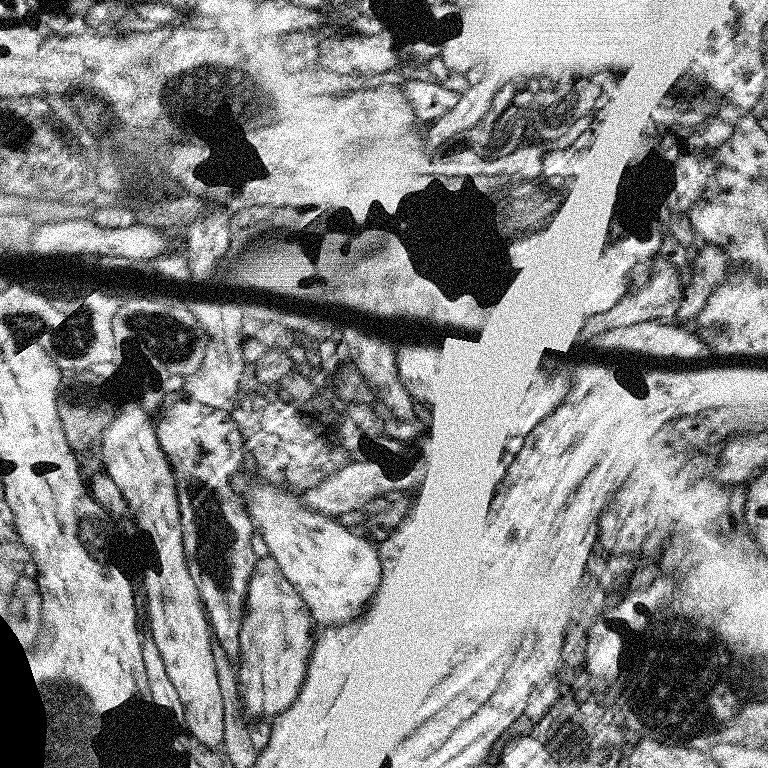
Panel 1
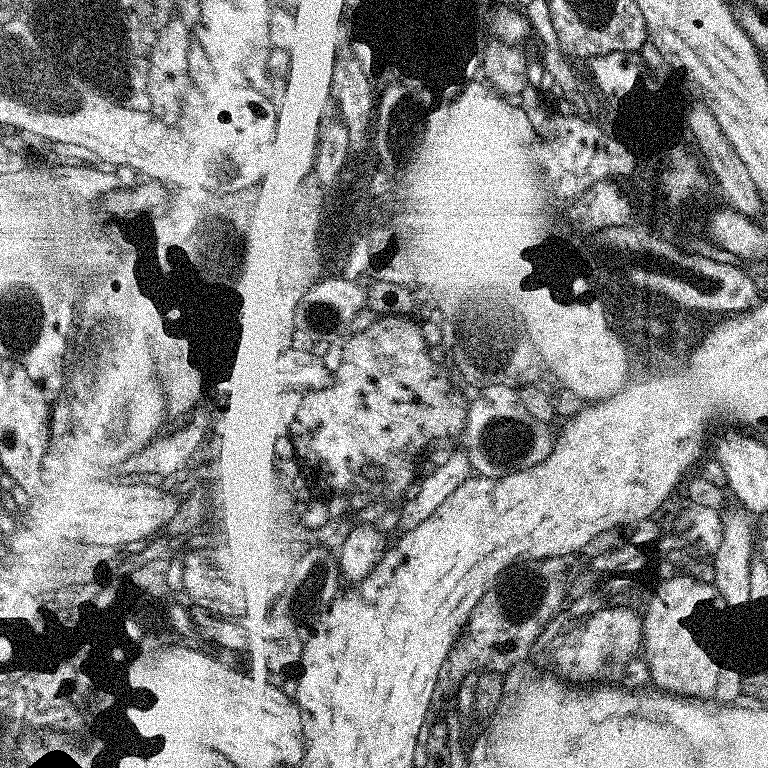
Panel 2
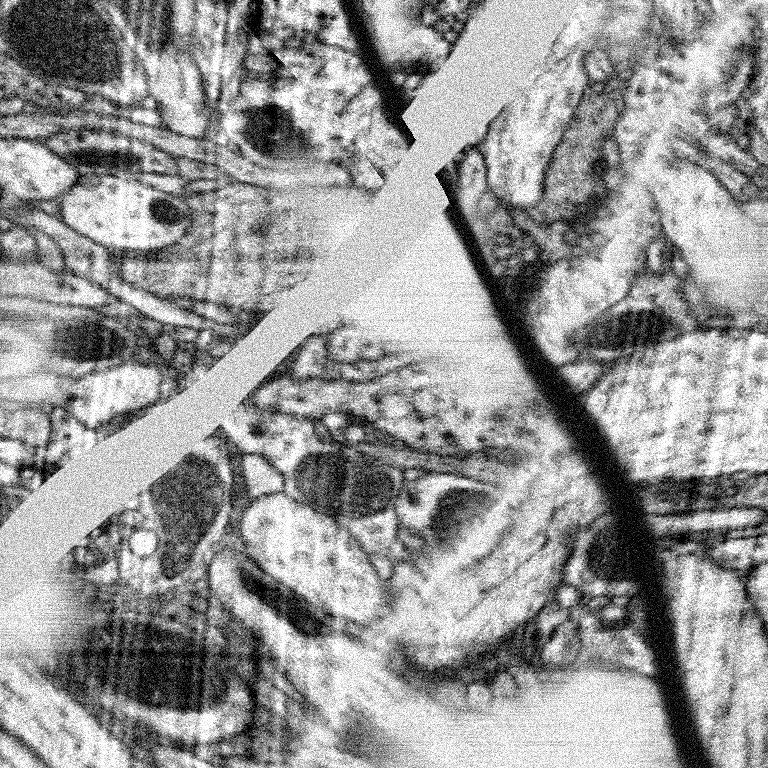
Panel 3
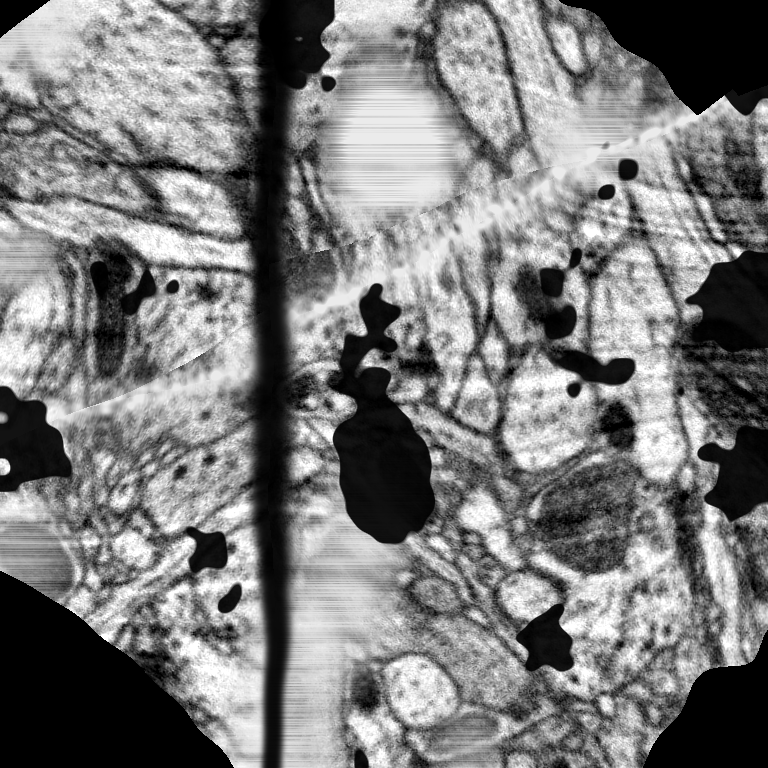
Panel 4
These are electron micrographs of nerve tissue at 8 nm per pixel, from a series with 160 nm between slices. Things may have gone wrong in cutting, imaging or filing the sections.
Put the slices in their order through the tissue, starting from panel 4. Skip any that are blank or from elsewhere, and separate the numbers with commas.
4, 3, 2, 1

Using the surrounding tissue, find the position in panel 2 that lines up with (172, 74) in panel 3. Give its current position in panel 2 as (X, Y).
(90, 117)

